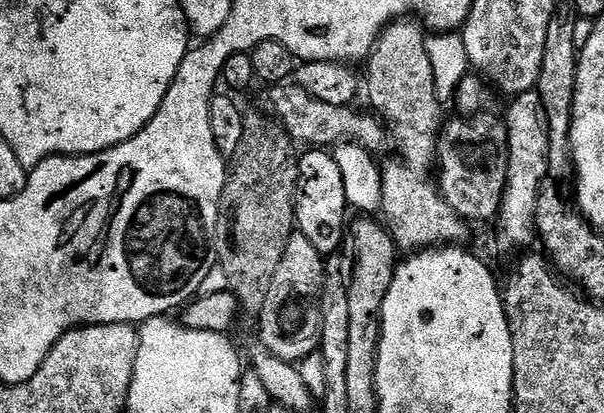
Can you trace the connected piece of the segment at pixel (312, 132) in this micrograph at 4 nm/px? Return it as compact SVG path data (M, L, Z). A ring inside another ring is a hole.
M295 83L274 85L268 90L268 112L279 122L282 129L293 138L294 142L305 147L333 147L341 142L361 145L370 153L380 154L380 149L387 145L387 129L372 112L356 113L356 108L344 105L331 107L331 103L319 103L303 87Z

